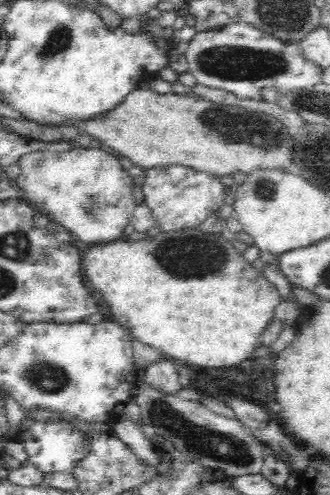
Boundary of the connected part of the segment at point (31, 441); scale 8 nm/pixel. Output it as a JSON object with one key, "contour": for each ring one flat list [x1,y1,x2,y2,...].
{"contour":[[64,420,36,421,31,428,18,433,19,442,25,447,25,451,44,474,71,471,77,462,83,460,90,447,90,437,82,431,73,428,70,422]]}

